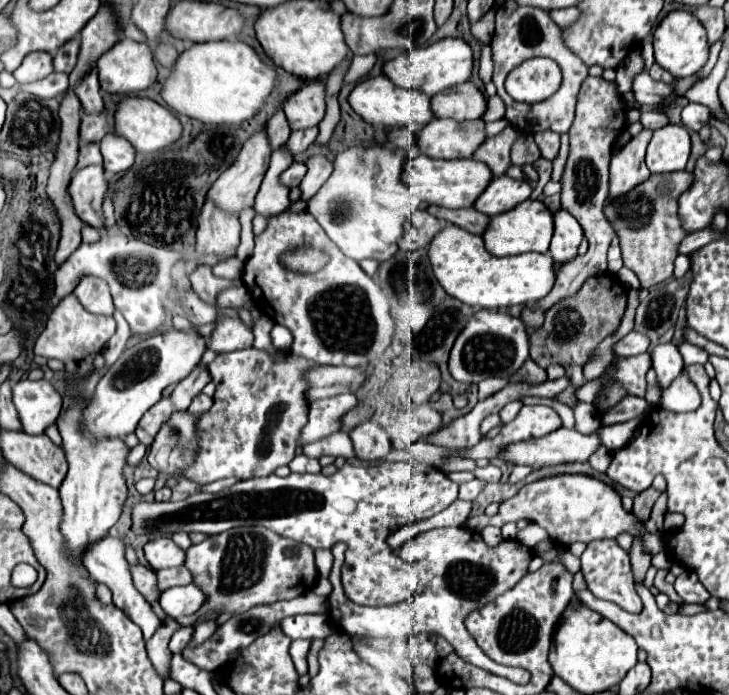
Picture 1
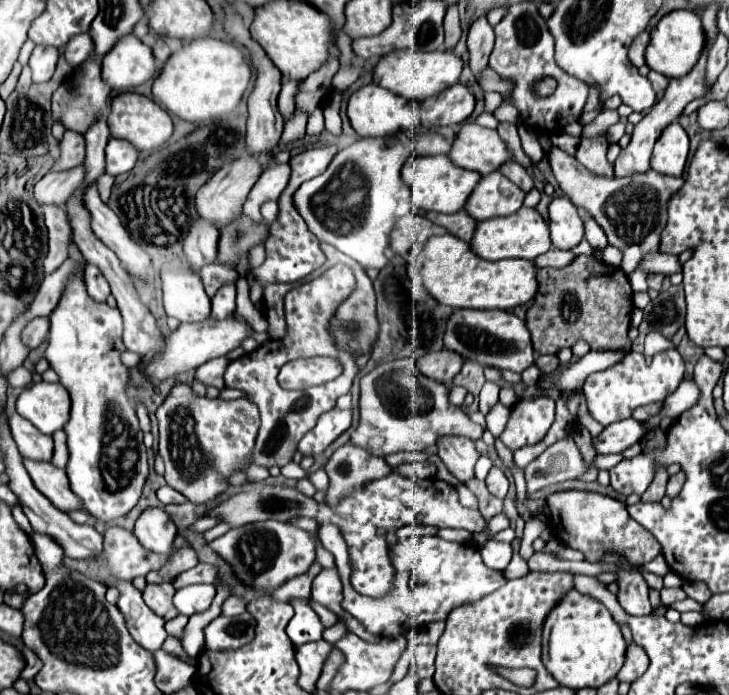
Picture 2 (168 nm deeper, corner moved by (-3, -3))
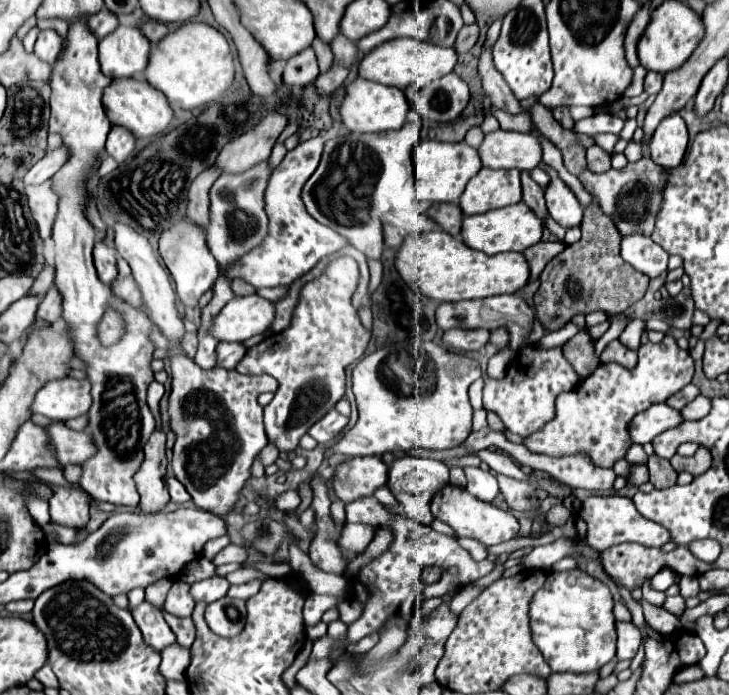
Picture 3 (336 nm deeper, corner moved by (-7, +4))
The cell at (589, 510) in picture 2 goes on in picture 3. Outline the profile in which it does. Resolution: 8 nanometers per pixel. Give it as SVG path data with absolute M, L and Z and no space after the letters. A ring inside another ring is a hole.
M589 497L583 501L583 507L579 511L579 517L585 519L587 523L587 541L595 551L605 551L611 545L617 543L625 543L625 541L633 541L645 547L661 547L665 543L671 541L671 535L667 533L665 527L661 527L659 523L653 523L649 519L645 519L641 513L637 513L633 501L629 497Z

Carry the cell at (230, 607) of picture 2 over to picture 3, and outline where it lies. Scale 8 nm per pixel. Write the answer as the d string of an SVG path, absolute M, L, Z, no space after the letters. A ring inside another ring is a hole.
M253 579L253 581L247 581L247 583L241 583L241 585L231 585L229 587L229 597L239 597L239 599L249 599L253 597L255 593L259 593L261 589L261 579Z

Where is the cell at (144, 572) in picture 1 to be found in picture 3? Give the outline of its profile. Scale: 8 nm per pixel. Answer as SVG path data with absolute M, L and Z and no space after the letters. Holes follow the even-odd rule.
M175 581L167 593L165 609L175 617L191 617L193 605L195 605L195 601L189 593L189 583Z

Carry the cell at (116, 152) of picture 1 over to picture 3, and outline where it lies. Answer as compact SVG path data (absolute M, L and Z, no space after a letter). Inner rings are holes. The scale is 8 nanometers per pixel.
M113 125L111 133L107 135L107 143L105 143L107 155L111 155L117 163L121 163L127 159L133 147L135 147L135 137L131 135L131 131L123 129L121 125Z

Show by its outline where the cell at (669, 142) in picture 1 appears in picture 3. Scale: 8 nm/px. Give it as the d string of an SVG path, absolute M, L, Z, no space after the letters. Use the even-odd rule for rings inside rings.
M679 113L661 121L651 137L651 159L661 167L677 167L687 151L687 127Z

